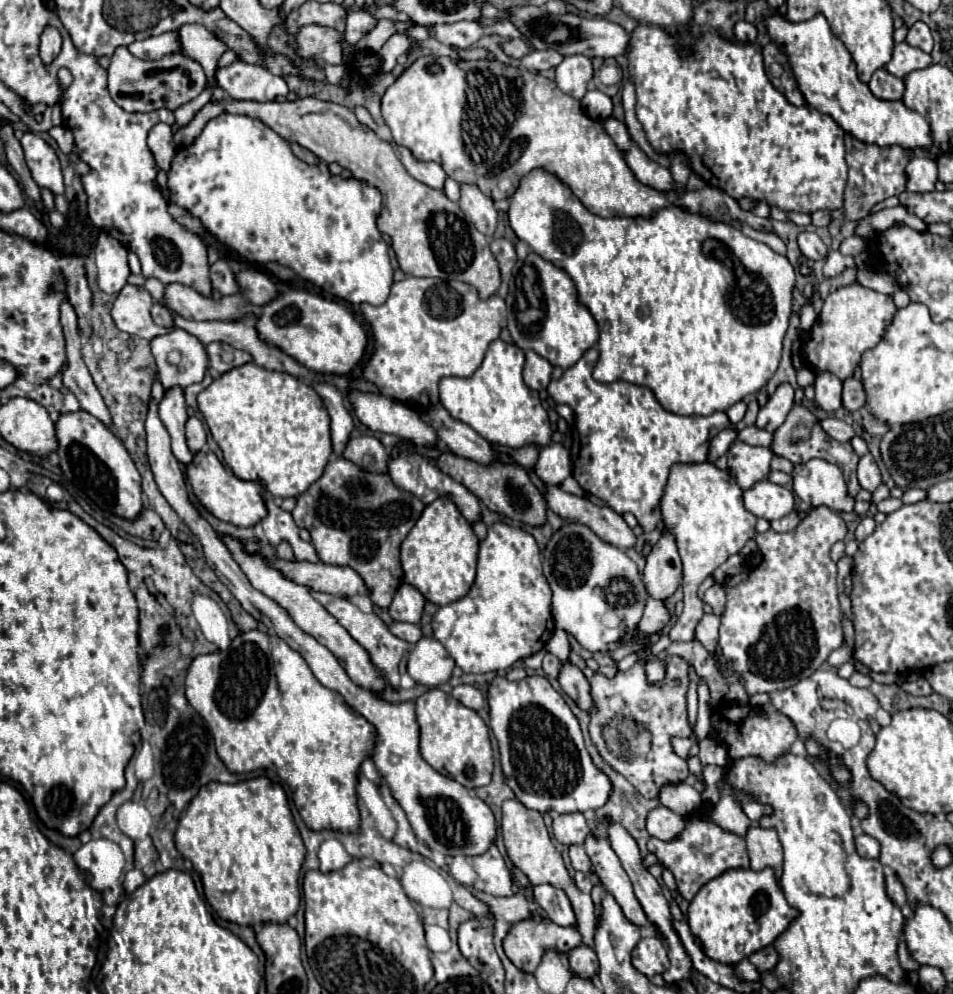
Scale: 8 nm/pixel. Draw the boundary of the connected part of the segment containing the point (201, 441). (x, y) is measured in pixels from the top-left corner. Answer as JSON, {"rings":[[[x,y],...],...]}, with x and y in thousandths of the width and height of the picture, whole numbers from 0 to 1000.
{"rings":[[[200,419],[200,421],[196,423],[196,427],[194,427],[194,439],[196,439],[196,449],[198,449],[198,453],[200,453],[203,457],[215,449],[217,437],[215,437],[213,425],[211,425],[207,419]]]}

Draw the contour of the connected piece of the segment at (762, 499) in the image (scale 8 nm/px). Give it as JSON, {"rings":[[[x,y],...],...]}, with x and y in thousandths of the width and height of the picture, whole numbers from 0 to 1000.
{"rings":[[[799,483],[780,495],[782,511],[794,521],[813,523],[832,515],[832,497],[807,483]]]}

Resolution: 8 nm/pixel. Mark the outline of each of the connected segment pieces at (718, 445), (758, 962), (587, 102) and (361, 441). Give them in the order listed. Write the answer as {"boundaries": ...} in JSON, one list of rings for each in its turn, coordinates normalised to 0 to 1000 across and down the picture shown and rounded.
{"boundaries":[[[[761,431],[757,433],[744,447],[744,457],[742,457],[742,465],[750,465],[752,461],[757,461],[759,457],[763,457],[765,449],[773,443],[773,433],[771,431]]],[[[805,952],[803,956],[796,956],[794,960],[788,960],[786,966],[794,972],[796,978],[803,978],[803,976],[811,976],[817,968],[817,960],[813,956],[813,952]]],[[[618,91],[618,93],[612,97],[610,105],[612,105],[616,117],[622,119],[622,121],[635,121],[635,119],[639,119],[641,113],[643,113],[641,99],[635,97],[635,95],[629,93],[629,91]]],[[[391,439],[366,441],[366,445],[360,453],[360,461],[379,469],[379,463],[381,463],[383,457],[391,459],[391,473],[404,473],[406,475],[406,465],[404,465],[406,453],[402,451],[402,447],[396,441],[391,441]]]]}

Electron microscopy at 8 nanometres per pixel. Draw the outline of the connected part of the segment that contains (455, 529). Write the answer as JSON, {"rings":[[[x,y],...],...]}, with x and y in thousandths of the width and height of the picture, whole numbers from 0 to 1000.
{"rings":[[[459,501],[444,513],[442,521],[435,525],[433,533],[421,547],[423,586],[438,592],[444,602],[456,610],[480,606],[488,602],[498,586],[501,555],[503,543],[494,527],[471,501]]]}

